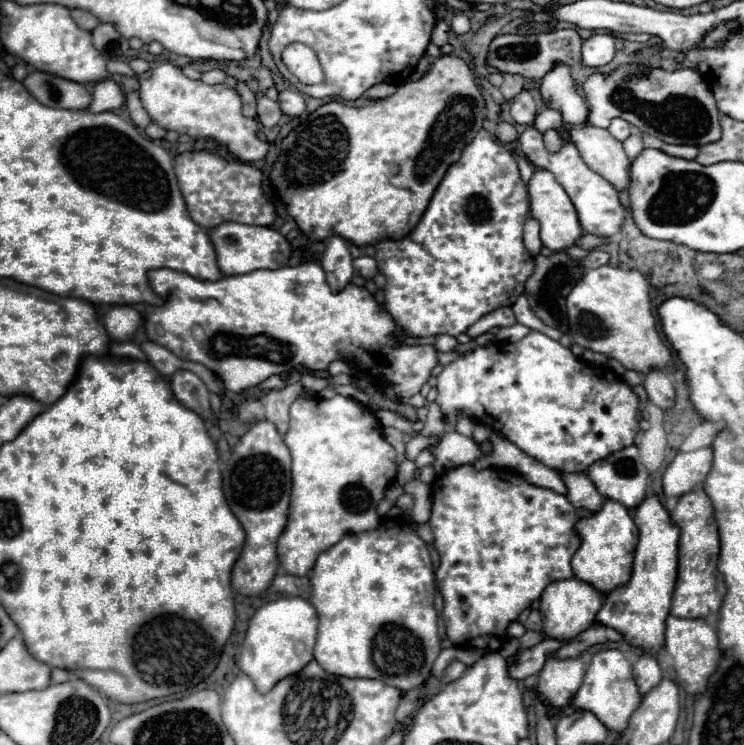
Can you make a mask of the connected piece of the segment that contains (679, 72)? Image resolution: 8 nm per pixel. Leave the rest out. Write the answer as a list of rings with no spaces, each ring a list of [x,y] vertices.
[[[623,64],[609,74],[595,72],[583,82],[583,94],[589,104],[589,124],[609,128],[613,118],[625,118],[641,132],[667,144],[709,144],[719,140],[719,110],[713,92],[693,68],[665,70],[645,68],[641,64]]]

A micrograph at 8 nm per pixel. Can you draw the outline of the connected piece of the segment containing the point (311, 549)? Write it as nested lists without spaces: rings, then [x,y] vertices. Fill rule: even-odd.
[[[335,396],[329,400],[323,398],[299,398],[291,404],[289,412],[289,430],[283,436],[287,448],[291,450],[293,466],[291,466],[291,506],[289,506],[289,522],[279,536],[277,556],[283,570],[291,576],[307,576],[313,570],[313,564],[321,550],[331,548],[341,540],[341,536],[353,532],[367,532],[381,526],[381,516],[377,514],[377,506],[385,498],[385,488],[397,474],[397,460],[393,446],[383,438],[383,428],[371,410],[353,398]]]

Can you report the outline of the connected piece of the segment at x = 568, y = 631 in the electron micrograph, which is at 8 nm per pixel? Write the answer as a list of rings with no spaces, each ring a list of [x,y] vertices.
[[[569,578],[569,580],[557,580],[549,584],[541,596],[541,616],[543,616],[543,634],[553,640],[573,640],[573,636],[579,636],[585,632],[593,616],[597,616],[597,608],[601,608],[603,596],[589,584]]]

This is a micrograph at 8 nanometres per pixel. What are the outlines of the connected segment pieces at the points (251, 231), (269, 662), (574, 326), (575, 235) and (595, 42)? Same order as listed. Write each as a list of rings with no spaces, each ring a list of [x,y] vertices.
[[[225,222],[213,230],[209,230],[213,246],[217,250],[217,264],[225,276],[235,276],[241,272],[253,272],[253,268],[281,268],[281,264],[289,264],[293,248],[289,240],[273,228],[265,226],[247,226],[237,222]]]
[[[279,598],[263,604],[251,618],[241,654],[239,668],[245,672],[259,692],[269,692],[277,680],[293,676],[313,660],[313,644],[317,640],[317,612],[303,598]]]
[[[619,266],[587,270],[567,296],[569,334],[581,348],[607,354],[619,360],[627,370],[639,374],[649,372],[649,368],[673,370],[673,354],[663,342],[651,310],[651,290],[649,280],[637,270],[625,270]]]
[[[537,170],[529,182],[529,196],[531,196],[531,216],[539,220],[541,224],[541,240],[551,252],[561,252],[565,248],[571,248],[585,232],[581,228],[577,210],[563,190],[563,186],[555,180],[555,176],[547,170]]]
[[[593,34],[583,44],[583,66],[605,66],[615,56],[615,40],[611,34]]]

